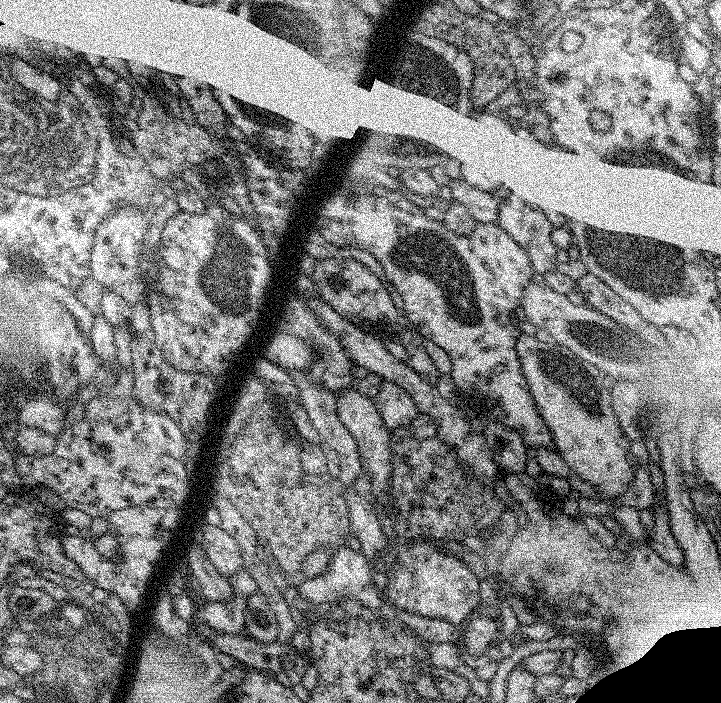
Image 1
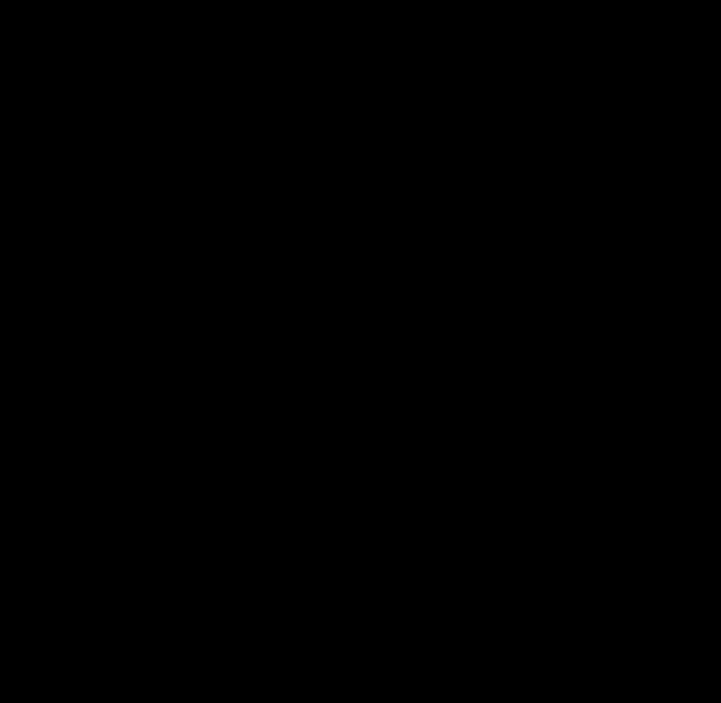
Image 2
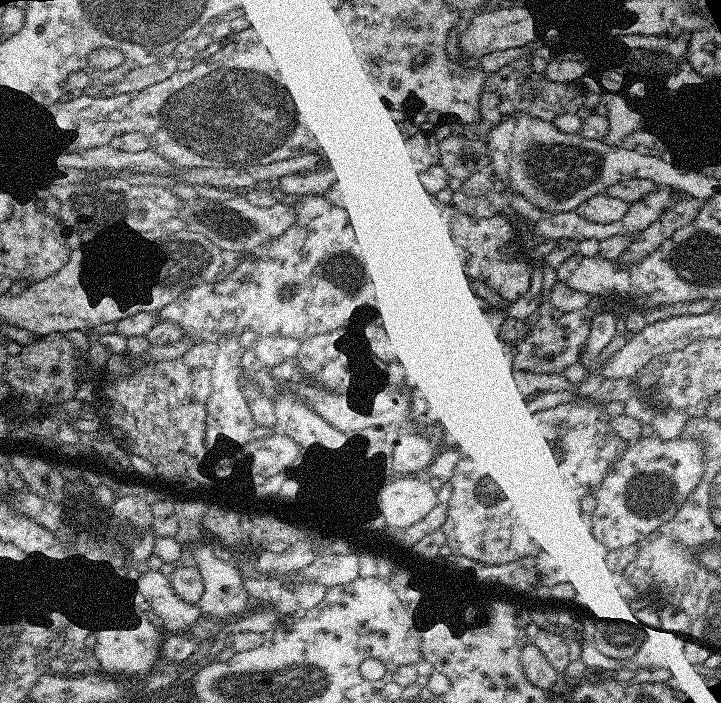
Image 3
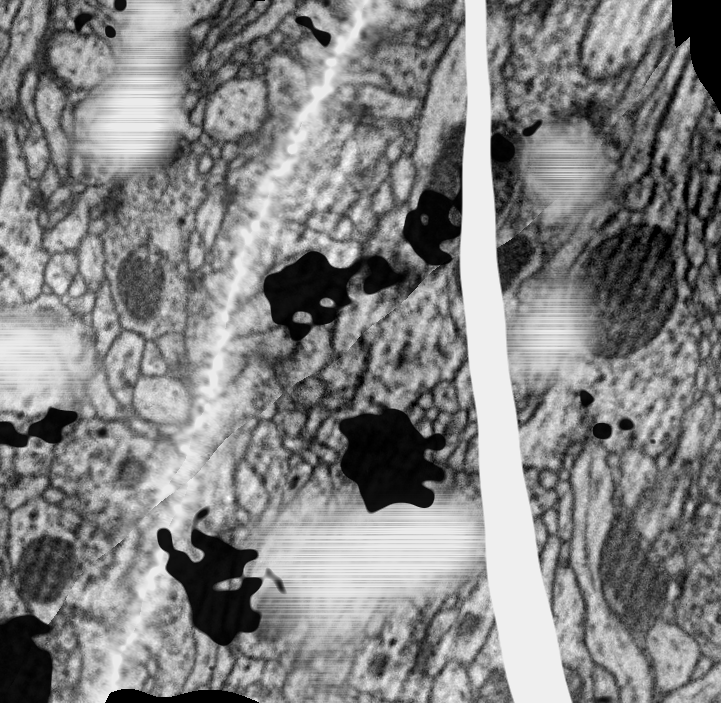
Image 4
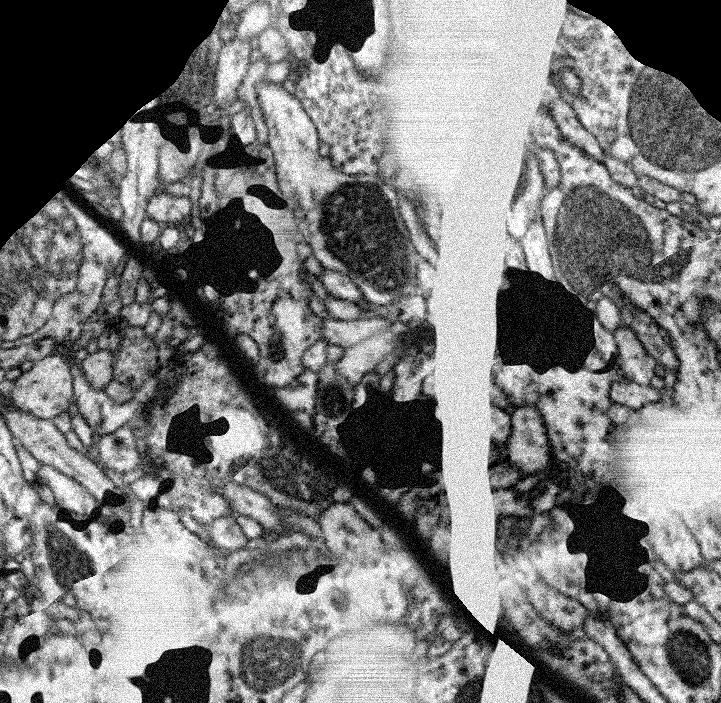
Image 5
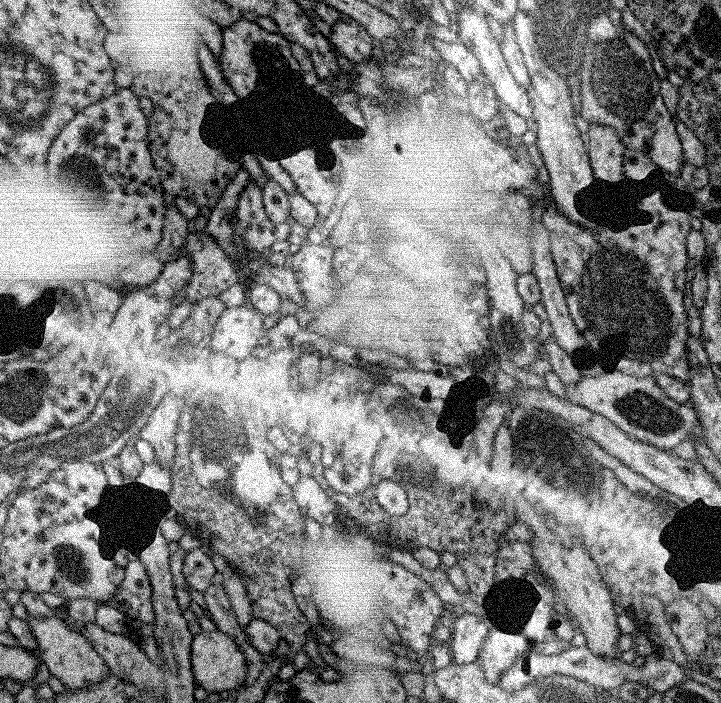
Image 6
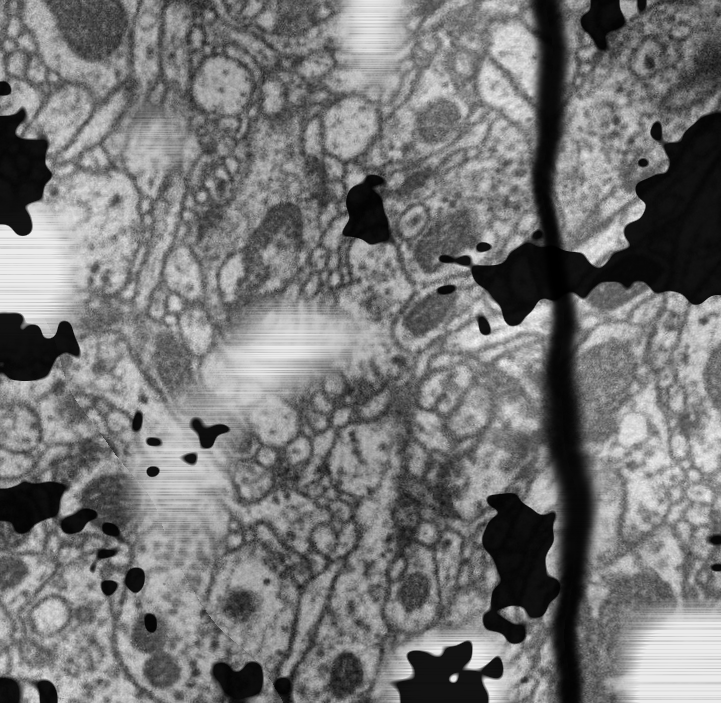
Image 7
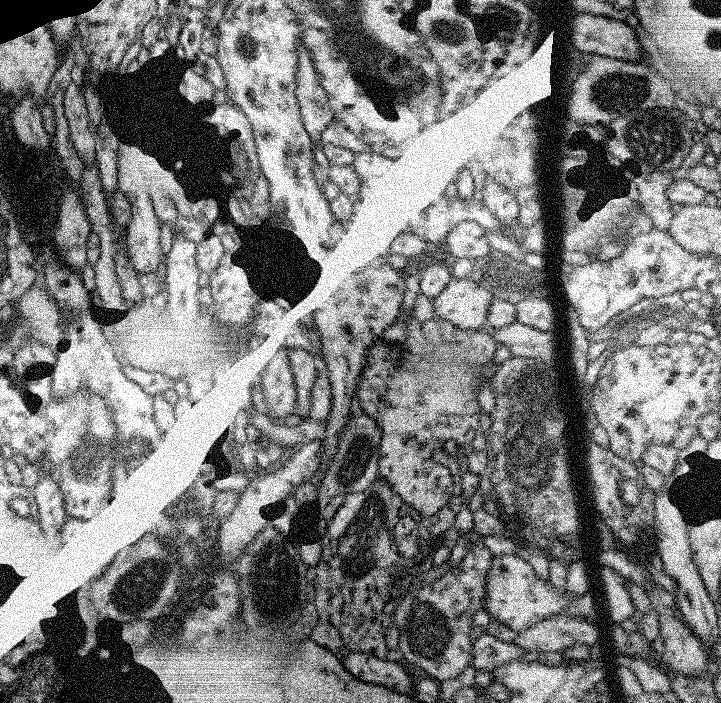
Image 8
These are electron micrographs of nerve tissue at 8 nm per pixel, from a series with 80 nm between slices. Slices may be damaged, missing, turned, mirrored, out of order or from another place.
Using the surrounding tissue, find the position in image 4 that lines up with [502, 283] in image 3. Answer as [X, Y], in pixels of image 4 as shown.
[333, 422]

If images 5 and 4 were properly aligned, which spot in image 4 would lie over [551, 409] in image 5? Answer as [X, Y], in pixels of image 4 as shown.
[388, 350]

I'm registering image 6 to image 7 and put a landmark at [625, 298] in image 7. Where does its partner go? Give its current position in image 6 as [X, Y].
[656, 398]

